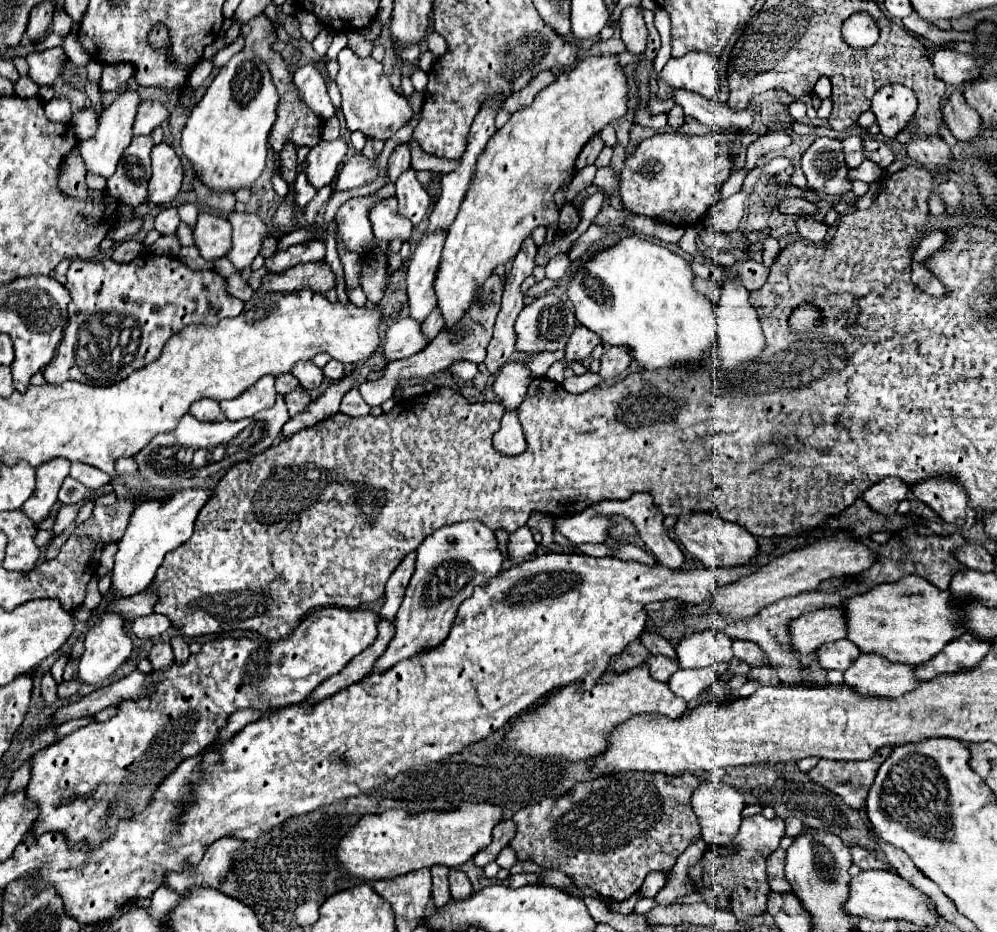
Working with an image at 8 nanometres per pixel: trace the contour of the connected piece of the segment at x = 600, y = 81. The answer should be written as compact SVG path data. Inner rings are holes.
M601 54L589 56L577 62L571 70L561 72L551 86L541 92L529 108L515 112L509 122L495 132L489 140L487 148L481 152L475 176L465 194L465 200L455 216L455 222L449 226L449 234L443 248L443 258L439 266L439 274L435 280L437 306L445 318L445 328L453 328L453 324L463 316L463 312L471 306L475 298L477 286L487 280L489 274L495 272L497 266L503 266L507 260L519 252L523 240L531 236L537 226L557 226L559 210L553 200L555 192L571 182L575 158L581 148L597 136L609 122L619 120L627 114L629 100L629 78L625 70L619 66L617 56Z

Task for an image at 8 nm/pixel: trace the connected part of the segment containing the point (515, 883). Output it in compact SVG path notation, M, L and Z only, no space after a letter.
M515 874L515 876L509 876L509 886L511 888L521 888L521 886L527 886L527 884L537 884L537 876L535 874Z

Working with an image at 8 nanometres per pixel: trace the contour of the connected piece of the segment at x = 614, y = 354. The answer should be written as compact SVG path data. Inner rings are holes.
M611 346L603 354L603 358L601 358L601 370L599 370L599 374L603 376L603 380L607 384L617 382L627 372L627 368L631 366L631 362L633 362L633 354L631 354L629 348L625 348L625 346Z

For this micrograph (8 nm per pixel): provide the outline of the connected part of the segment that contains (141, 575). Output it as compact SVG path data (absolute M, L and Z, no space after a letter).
M215 486L179 488L169 498L145 500L133 510L127 530L123 538L117 542L115 568L111 574L111 600L129 598L149 588L165 554L191 538L193 522L213 492L215 492Z

